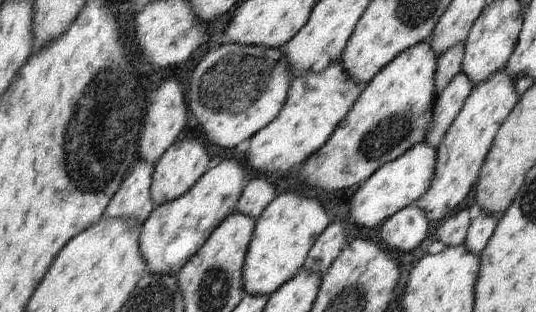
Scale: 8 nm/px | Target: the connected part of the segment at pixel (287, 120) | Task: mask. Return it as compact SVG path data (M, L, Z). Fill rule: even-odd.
M338 62L330 63L324 71L296 76L280 113L250 138L250 147L242 155L246 167L253 173L268 176L276 171L286 173L290 167L302 163L326 143L362 89L364 84L356 84L342 72Z

